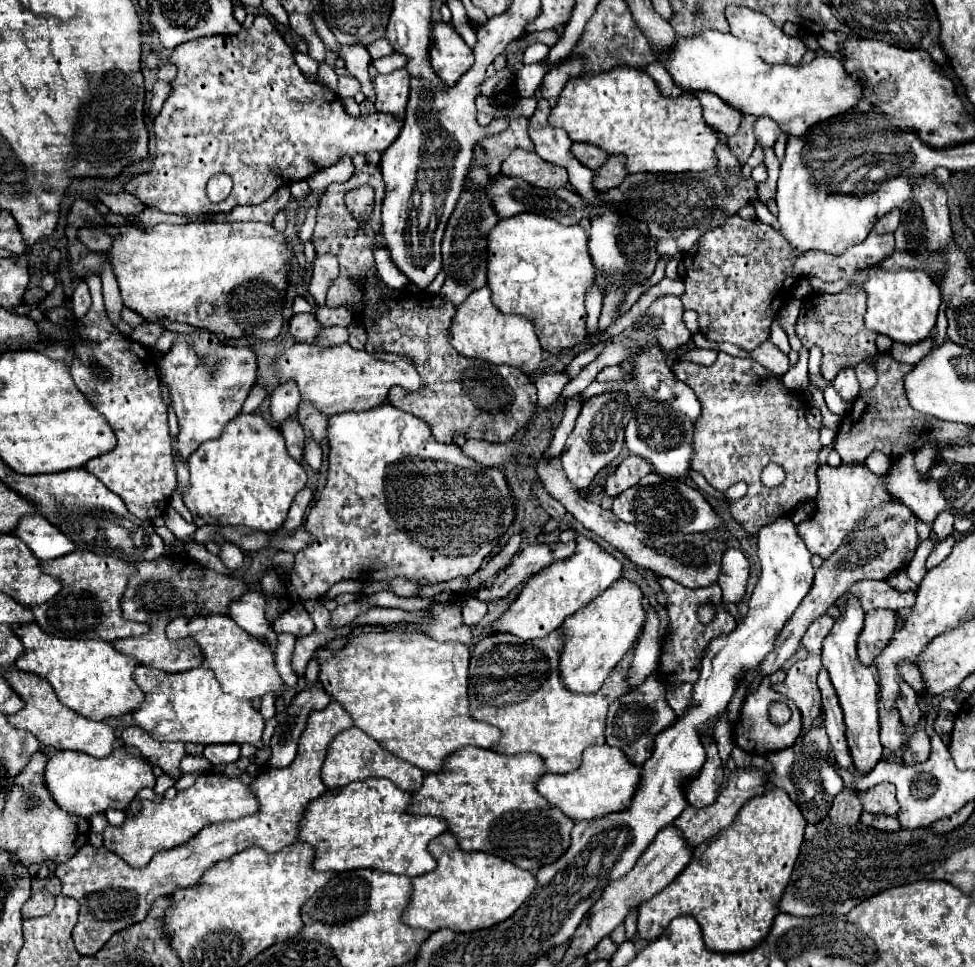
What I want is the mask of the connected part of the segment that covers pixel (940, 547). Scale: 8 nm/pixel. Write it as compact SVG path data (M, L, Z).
M949 535L949 537L943 539L943 541L939 541L939 543L933 547L933 551L931 551L929 559L927 559L927 569L937 567L937 565L951 553L953 545L955 545L955 537L953 537L953 535Z

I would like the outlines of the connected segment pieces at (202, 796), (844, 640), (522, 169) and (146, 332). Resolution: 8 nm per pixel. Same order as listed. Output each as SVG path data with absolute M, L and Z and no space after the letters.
M203 773L195 781L195 785L191 785L185 791L179 791L173 799L161 799L159 803L141 801L141 811L135 815L129 815L123 825L119 825L119 827L107 825L107 829L103 831L103 847L113 851L115 855L119 855L131 867L145 867L155 853L159 853L163 849L173 849L173 847L189 841L195 833L199 833L203 829L203 825L221 823L221 821L235 821L245 815L253 815L257 809L259 809L257 799L249 793L249 787L243 785L239 779L227 779L227 777L219 777L215 773Z
M849 595L841 601L841 615L835 619L833 629L823 641L823 667L831 675L831 683L837 691L837 697L841 701L841 709L845 713L845 737L849 745L849 753L855 761L855 769L859 769L863 775L867 775L875 763L881 759L883 747L879 743L879 707L877 707L877 677L875 673L861 665L857 659L857 637L863 629L863 609L861 601L855 595Z
M515 149L501 165L501 173L507 177L519 177L533 187L559 189L567 185L567 171L543 161L535 151Z
M143 323L133 329L131 339L145 345L145 347L153 347L163 333L165 333L165 327L161 323Z

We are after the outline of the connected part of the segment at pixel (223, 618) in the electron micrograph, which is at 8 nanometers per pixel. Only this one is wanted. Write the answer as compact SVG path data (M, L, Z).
M195 615L177 617L167 625L169 639L193 637L203 651L205 665L215 673L221 689L237 699L251 701L253 697L263 697L265 693L275 693L283 689L283 681L273 663L273 651L269 645L261 645L257 637L243 631L229 615Z

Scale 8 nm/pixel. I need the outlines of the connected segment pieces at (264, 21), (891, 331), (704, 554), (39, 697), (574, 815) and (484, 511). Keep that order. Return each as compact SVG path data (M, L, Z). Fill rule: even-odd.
M255 17L255 23L249 27L249 29L243 29L241 33L237 33L235 37L201 37L201 39L195 39L195 41L189 41L187 45L179 45L179 49L173 49L171 57L169 57L171 63L175 63L179 67L179 73L173 81L173 93L171 97L165 101L161 113L155 117L155 135L157 135L157 159L155 159L155 165L153 165L153 171L147 173L147 175L137 175L133 177L133 181L127 183L125 191L135 195L145 207L155 207L163 213L175 213L175 215L183 215L183 217L191 217L191 215L207 215L207 213L229 213L235 205L255 205L255 203L263 203L275 189L279 187L285 187L291 183L291 179L307 179L309 175L317 173L317 171L323 171L327 167L331 167L333 163L339 161L339 157L343 153L347 155L355 155L355 153L369 153L369 151L379 151L383 153L393 141L395 137L399 135L399 129L401 129L401 121L397 121L393 115L385 115L385 113L371 113L367 117L359 115L359 117L351 117L345 113L343 105L341 105L341 99L339 95L335 95L333 91L329 91L327 87L323 87L321 83L317 81L311 81L307 79L295 59L293 59L293 53L289 49L289 45L285 43L285 39L281 37L281 33L273 27L273 23L269 21L269 17ZM217 173L227 173L231 179L233 179L233 189L231 189L231 195L221 201L221 203L211 203L207 199L207 193L205 193L205 185L207 181L217 175Z
M875 271L863 285L867 291L865 325L899 343L919 343L935 327L937 309L941 305L939 285L927 271Z
M539 457L537 461L539 461L537 463L537 475L539 475L539 481L543 483L543 487L547 489L547 493L553 495L585 529L589 529L595 535L599 535L601 539L609 541L631 563L635 563L643 569L651 569L651 571L663 575L663 577L669 577L669 579L673 579L673 581L677 581L677 583L681 583L683 587L689 587L689 589L709 587L709 585L717 583L719 569L721 569L721 557L727 551L725 543L715 541L707 533L693 533L693 535L683 535L683 533L653 535L653 533L645 533L645 531L637 529L635 525L629 525L629 523L617 519L611 511L605 511L599 505L593 505L593 503L581 499L575 485L571 485L567 481L567 475L563 473L559 457L553 457L549 461Z
M7 669L3 673L3 679L11 685L11 689L25 703L25 707L21 711L7 715L7 721L15 729L25 729L25 731L33 733L43 745L49 745L55 749L71 749L71 751L81 751L81 753L95 755L95 757L105 757L113 751L113 743L115 743L113 729L107 723L89 721L89 719L77 715L75 711L71 711L69 707L65 707L55 697L47 679L39 679L35 673L27 673L27 671L19 671L19 669Z
M593 745L583 751L583 761L579 769L565 775L545 773L543 777L539 777L539 785L535 783L535 789L551 805L559 807L569 819L589 821L627 809L631 795L635 793L639 783L639 771L641 769L637 765L631 765L627 757L623 757L623 751L609 745Z
M389 403L375 407L375 409L369 409L369 411L363 411L363 413L347 411L347 413L333 415L329 419L327 439L329 439L329 447L331 447L327 483L325 483L321 497L315 501L315 505L311 507L311 511L305 519L305 531L313 537L313 543L307 545L303 551L295 553L295 567L287 575L287 591L299 593L299 601L319 599L333 587L333 583L343 581L343 579L353 579L353 581L367 585L373 581L391 583L395 577L403 577L403 579L409 579L417 585L435 585L435 583L451 581L455 577L469 577L471 573L475 573L481 567L481 561L495 549L499 539L505 535L505 531L515 521L515 501L513 501L511 487L509 487L503 471L499 471L495 467L483 467L481 463L467 457L461 451L461 447L457 447L455 443L449 443L449 445L437 443L431 435L429 425L423 419L409 415L409 413L403 413L401 409L395 409Z

